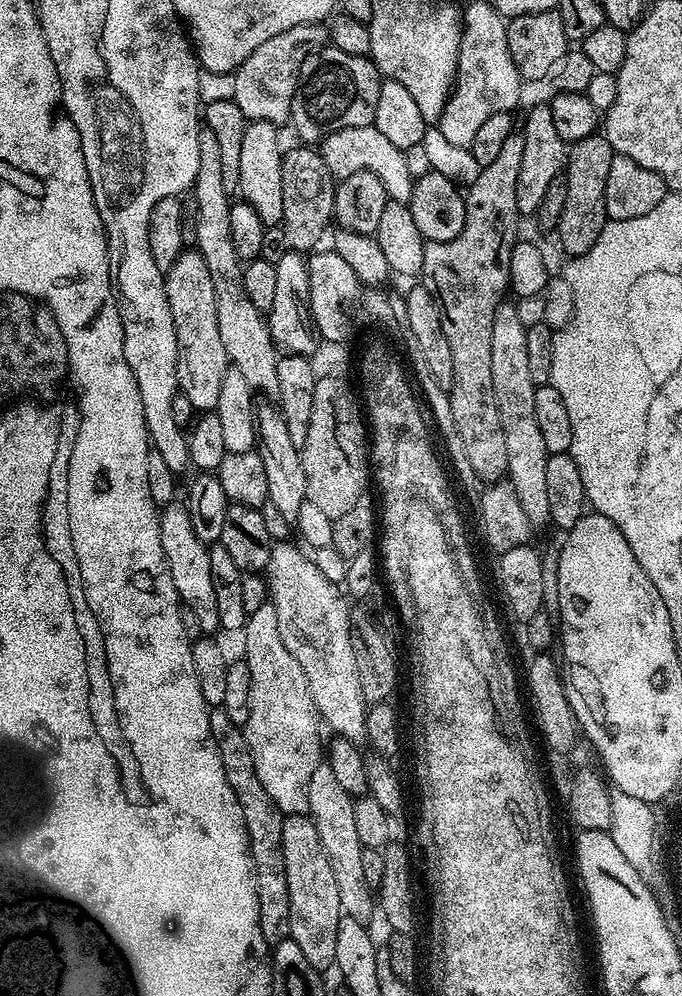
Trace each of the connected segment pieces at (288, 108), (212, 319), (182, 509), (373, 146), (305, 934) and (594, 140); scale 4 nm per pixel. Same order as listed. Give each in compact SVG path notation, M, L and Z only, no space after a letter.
M317 22L290 26L290 30L282 30L282 34L262 42L262 46L258 46L258 50L254 50L254 54L250 54L250 58L246 58L246 62L236 69L231 100L250 122L261 120L277 126L287 125L292 114L292 99L298 86L302 62L307 56L319 52L329 40L329 29Z
M195 250L180 253L178 262L165 275L166 298L174 314L174 334L178 338L178 392L190 398L201 413L211 413L218 406L222 378L229 370L226 346L218 334L218 306L214 302L214 282L206 267L206 258Z
M180 502L169 504L160 512L162 550L166 554L170 578L174 578L174 590L178 590L181 605L194 612L198 618L198 626L204 634L215 634L221 627L218 622L218 601L214 595L214 582L210 574L209 545L203 544L198 534L194 534L194 526L190 526L191 517L187 507Z
M375 126L343 128L325 137L324 145L319 145L318 151L337 181L350 178L350 174L369 172L374 174L374 178L378 178L378 182L382 182L389 200L396 200L399 204L408 203L412 197L414 178L410 174L409 167L406 166L403 148L394 146L394 142L388 141Z
M285 815L282 822L282 858L286 862L286 886L290 886L290 918L288 936L298 942L306 962L317 970L331 969L336 962L335 948L338 946L338 922L341 918L338 882L334 882L334 870L330 870L330 858L322 850L322 838L318 838L318 826L309 815Z
M603 134L582 138L577 144L571 145L567 153L566 206L555 226L555 231L560 232L560 248L565 252L565 257L586 254L594 242L598 242L598 234L602 234L604 225L609 221L606 214L606 174L610 174L613 155L610 142Z

